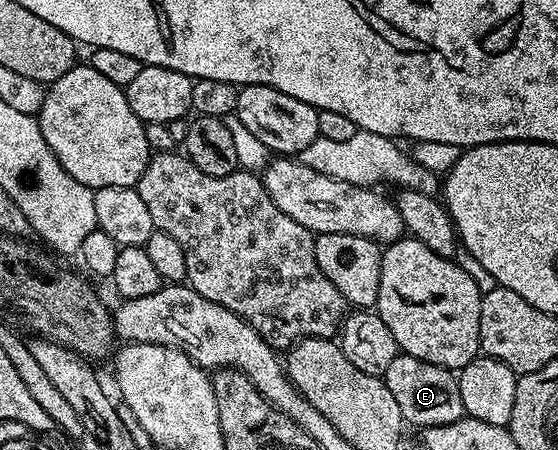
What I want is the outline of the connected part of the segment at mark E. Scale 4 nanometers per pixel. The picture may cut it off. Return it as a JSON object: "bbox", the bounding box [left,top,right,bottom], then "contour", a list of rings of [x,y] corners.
{"bbox":[385,354,465,425],"contour":[[[398,354],[389,363],[385,379],[393,398],[397,398],[397,406],[401,406],[401,414],[408,425],[448,424],[462,420],[465,415],[458,379],[446,368],[438,368],[412,356]]]}

